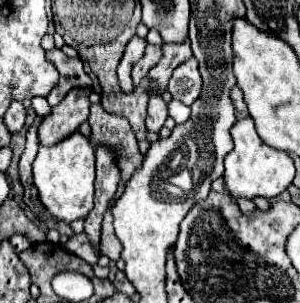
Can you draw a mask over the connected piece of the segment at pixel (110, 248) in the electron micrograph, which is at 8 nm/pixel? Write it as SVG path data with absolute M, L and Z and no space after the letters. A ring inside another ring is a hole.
M110 210L106 212L104 216L104 222L102 222L102 242L100 242L100 252L106 254L110 260L120 260L120 252L122 252L122 244L118 242L116 234L114 234L114 228L112 228L112 214Z

